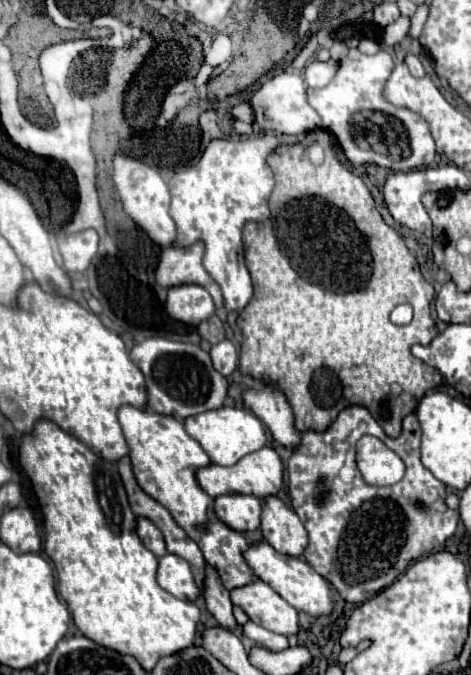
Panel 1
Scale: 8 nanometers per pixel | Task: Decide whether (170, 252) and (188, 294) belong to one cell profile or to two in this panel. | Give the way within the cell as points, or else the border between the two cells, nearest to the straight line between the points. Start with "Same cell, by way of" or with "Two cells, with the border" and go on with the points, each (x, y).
Two cells, with the border (166, 289), (176, 285), (183, 284), (202, 285), (202, 287), (205, 287), (210, 292), (210, 295), (214, 300), (215, 308), (217, 311)

